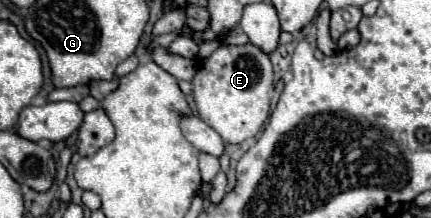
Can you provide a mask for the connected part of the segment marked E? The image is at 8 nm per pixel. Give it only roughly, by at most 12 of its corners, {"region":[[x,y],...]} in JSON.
{"region":[[246,43],[200,63],[192,93],[224,143],[268,119],[270,57]]}

